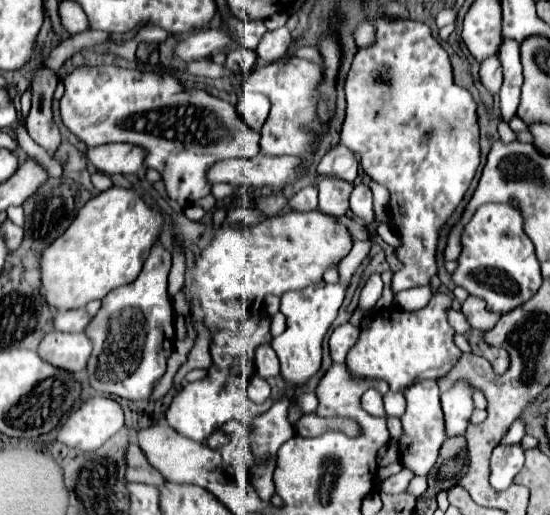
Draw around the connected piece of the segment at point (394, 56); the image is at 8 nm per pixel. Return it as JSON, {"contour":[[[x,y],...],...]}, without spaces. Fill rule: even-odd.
{"contour":[[[377,16],[373,20],[375,26],[375,42],[367,48],[359,48],[359,52],[355,54],[353,62],[351,62],[351,70],[345,78],[345,96],[347,96],[347,116],[343,122],[343,130],[341,130],[341,144],[345,144],[349,150],[355,150],[361,156],[361,168],[363,172],[377,184],[385,186],[391,192],[391,202],[389,202],[389,216],[391,216],[391,224],[395,228],[395,232],[399,234],[403,246],[397,250],[399,260],[403,262],[403,270],[393,274],[391,280],[391,292],[397,294],[401,290],[409,290],[415,286],[427,286],[429,278],[435,274],[435,246],[437,246],[437,234],[441,230],[441,226],[447,222],[447,218],[451,216],[451,212],[457,208],[457,204],[461,202],[463,194],[467,192],[475,170],[479,166],[479,126],[477,126],[477,106],[471,98],[471,94],[465,88],[459,88],[453,82],[453,72],[451,72],[451,62],[449,62],[449,54],[441,48],[441,44],[431,36],[431,28],[423,22],[413,22],[413,20],[401,20],[401,18],[387,18],[387,16]]]}

